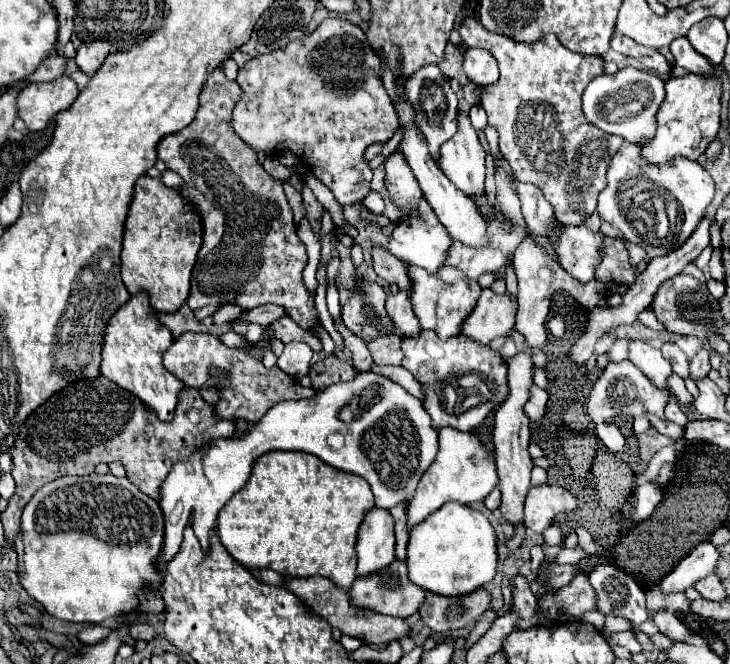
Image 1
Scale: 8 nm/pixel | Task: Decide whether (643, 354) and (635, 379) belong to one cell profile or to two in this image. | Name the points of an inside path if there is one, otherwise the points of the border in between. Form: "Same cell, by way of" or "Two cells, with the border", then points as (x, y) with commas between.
Two cells, with the border (629, 359), (645, 373), (647, 378), (651, 379), (651, 382), (654, 382), (658, 387), (662, 387), (662, 389), (668, 389)

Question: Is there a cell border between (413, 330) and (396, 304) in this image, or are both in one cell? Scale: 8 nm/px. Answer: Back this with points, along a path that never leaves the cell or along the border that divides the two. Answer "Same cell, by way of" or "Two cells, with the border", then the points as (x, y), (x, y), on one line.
Same cell, by way of (400, 318)

